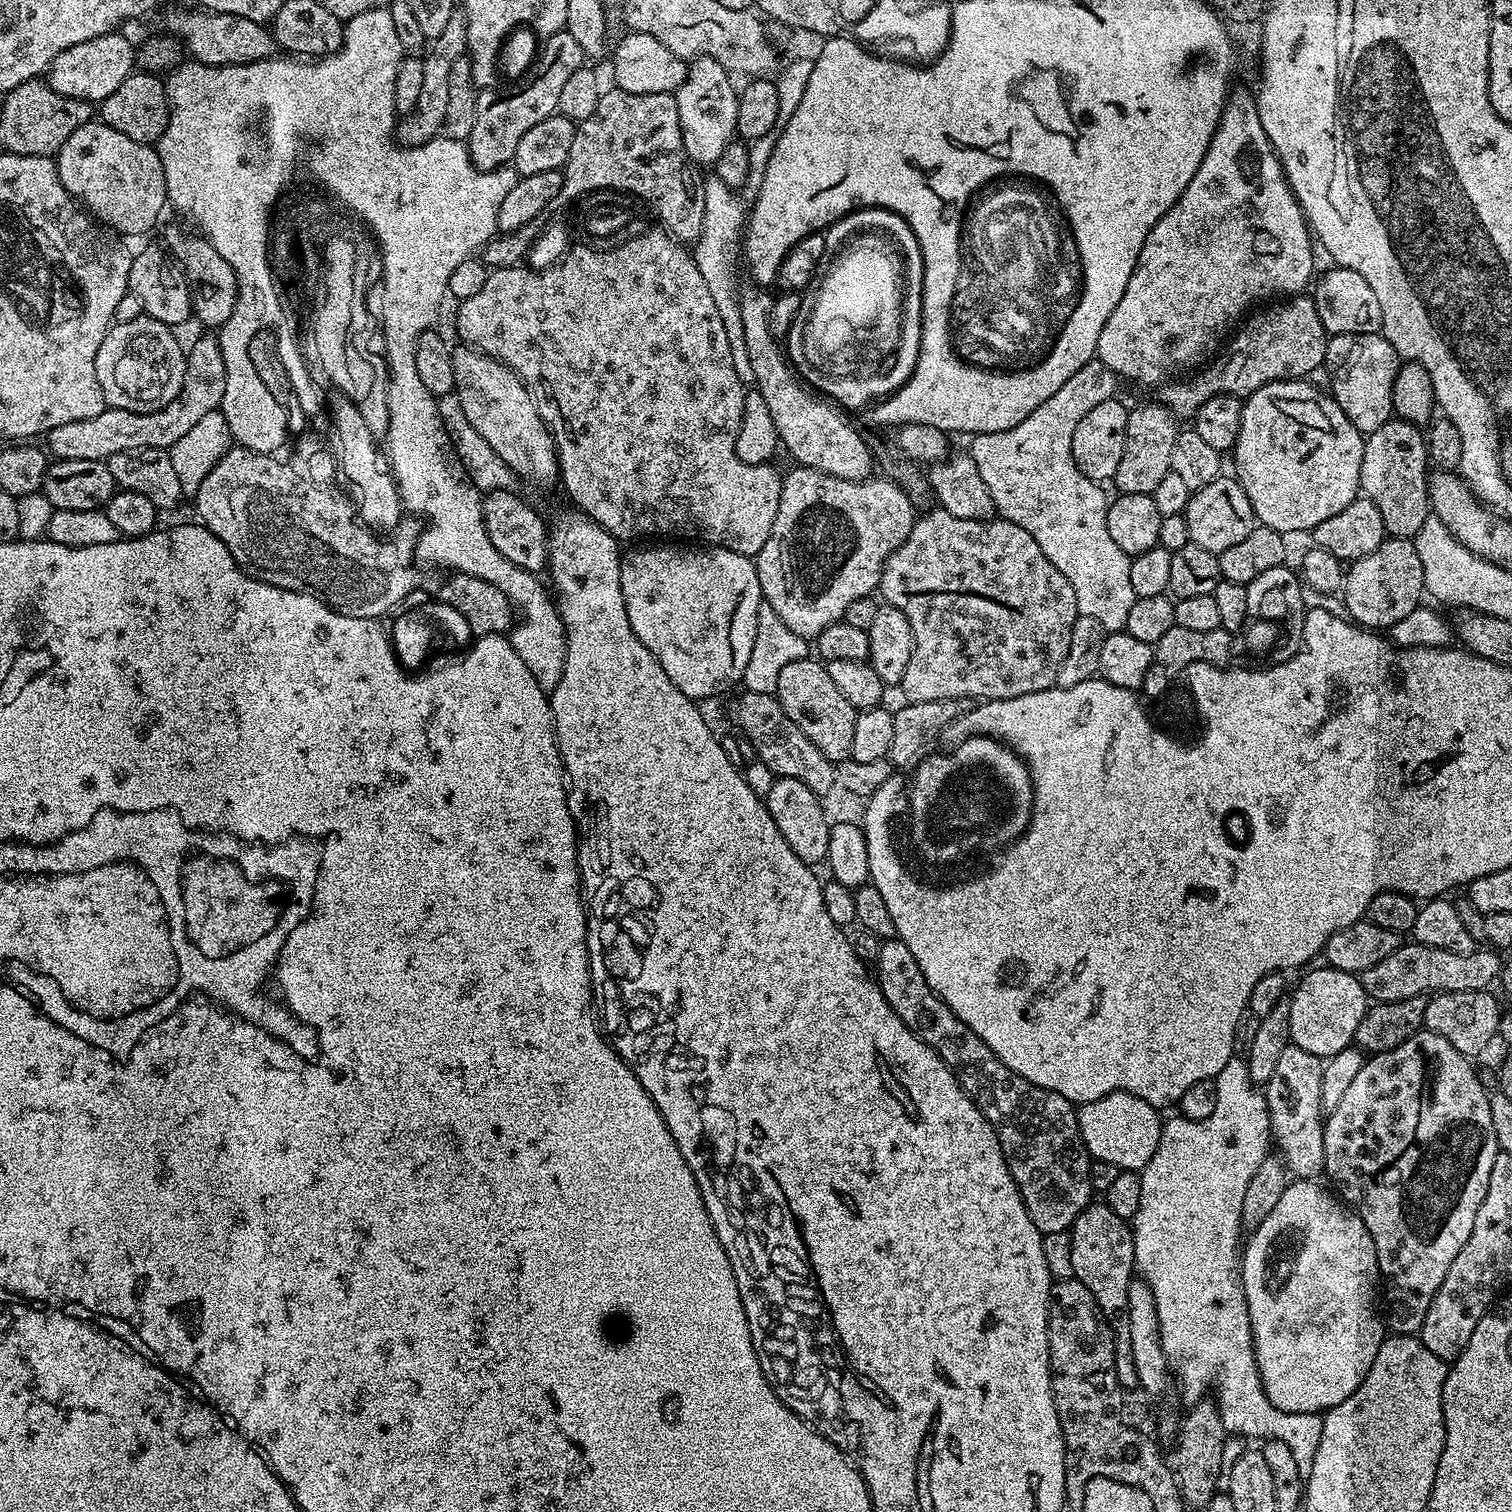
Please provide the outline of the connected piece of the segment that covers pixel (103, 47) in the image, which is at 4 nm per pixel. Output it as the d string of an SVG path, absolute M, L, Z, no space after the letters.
M119 31L107 32L104 36L90 38L90 42L78 42L78 46L70 46L70 50L62 50L58 58L48 68L46 82L58 94L66 94L75 100L86 100L89 102L99 102L106 99L110 94L114 94L114 89L120 85L138 64L138 52L126 37L120 36Z

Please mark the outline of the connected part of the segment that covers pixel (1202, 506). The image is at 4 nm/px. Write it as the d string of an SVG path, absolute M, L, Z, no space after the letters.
M1222 474L1214 482L1195 489L1182 515L1189 541L1217 554L1244 541L1246 534L1250 534L1250 530L1258 526L1256 515L1250 506L1250 498L1246 498L1246 490L1239 480L1228 474Z

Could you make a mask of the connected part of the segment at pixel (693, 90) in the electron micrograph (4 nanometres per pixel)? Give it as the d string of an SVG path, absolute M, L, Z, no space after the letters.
M695 57L688 64L688 73L674 93L678 102L678 118L682 126L682 138L686 154L693 165L715 165L716 159L726 150L726 146L736 136L738 122L737 85L732 85L730 73L714 58Z

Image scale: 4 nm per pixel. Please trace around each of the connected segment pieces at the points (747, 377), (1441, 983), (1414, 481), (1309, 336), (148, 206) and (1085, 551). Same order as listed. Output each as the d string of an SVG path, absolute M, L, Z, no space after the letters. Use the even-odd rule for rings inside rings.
M710 176L702 184L703 190L703 230L699 239L692 246L695 265L701 271L706 286L713 297L714 306L721 315L722 326L725 327L726 338L729 339L730 354L734 361L734 370L738 378L745 384L755 381L751 369L750 358L747 357L745 330L742 325L738 283L734 274L736 264L735 254L739 251L742 240L742 231L746 224L746 206L744 208L738 195L734 194L733 187L722 182L715 176Z
M1404 942L1390 958L1382 958L1378 966L1370 966L1370 970L1359 973L1366 994L1373 1001L1394 1002L1402 998L1414 998L1428 993L1457 992L1458 990L1474 990L1483 992L1488 984L1497 983L1502 972L1502 956L1499 951L1477 950L1470 954L1450 954L1450 950L1438 950L1425 944Z
M1393 418L1386 426L1367 433L1362 450L1360 492L1382 514L1382 526L1389 537L1397 540L1413 538L1430 513L1428 502L1428 446L1426 436L1417 425Z
M1297 294L1264 307L1256 310L1261 312L1253 311L1235 329L1234 335L1215 357L1217 360L1213 359L1207 366L1201 367L1193 380L1177 379L1175 382L1165 383L1159 389L1159 403L1172 411L1177 418L1192 418L1202 406L1202 402L1218 394L1246 398L1254 390L1275 380L1311 377L1311 372L1323 365L1330 335L1322 326L1322 318L1318 318L1315 299L1308 294ZM1268 306L1269 308L1264 308ZM1176 382L1177 384L1172 384Z
M99 122L78 126L61 146L55 157L62 186L99 223L121 237L140 236L156 224L160 211L166 208L168 191L160 153L153 145L139 144L118 130Z
M1094 358L1090 362L1086 362L1086 366L1082 366L1082 370L1078 370L1078 374L1074 374L1074 378L1070 378L1066 382L1066 386L1060 387L1055 394L1050 394L1050 398L1046 398L1046 402L1042 402L1042 406L1038 406L1038 410L1034 410L1034 414L1030 414L1030 418L1022 418L1022 422L1018 422L1018 426L1014 426L1010 430L981 432L973 435L971 437L972 449L970 449L974 466L978 466L978 474L982 474L982 482L986 484L986 490L990 490L992 507L998 513L999 519L1014 522L1014 526L1022 526L1022 530L1026 530L1026 534L1030 534L1030 538L1034 538L1034 542L1038 542L1038 546L1042 546L1042 554L1046 554L1046 558L1050 558L1050 562L1054 562L1054 566L1058 566L1058 570L1062 570L1062 574L1066 574L1066 582L1070 582L1070 586L1074 586L1077 613L1102 622L1105 633L1124 631L1126 618L1130 614L1130 606L1134 606L1136 601L1134 586L1130 583L1132 557L1127 556L1114 543L1114 538L1110 538L1110 530L1106 530L1106 514L1108 513L1110 496L1107 496L1100 489L1103 487L1097 481L1086 478L1086 474L1082 474L1082 470L1078 470L1072 453L1072 439L1074 438L1074 429L1078 427L1078 422L1082 422L1082 418L1086 418L1086 414L1090 414L1090 410L1094 410L1094 406L1098 406L1098 402L1106 402L1117 395L1116 383L1118 383L1118 377L1115 372L1110 370L1110 366L1106 366L1102 361Z

